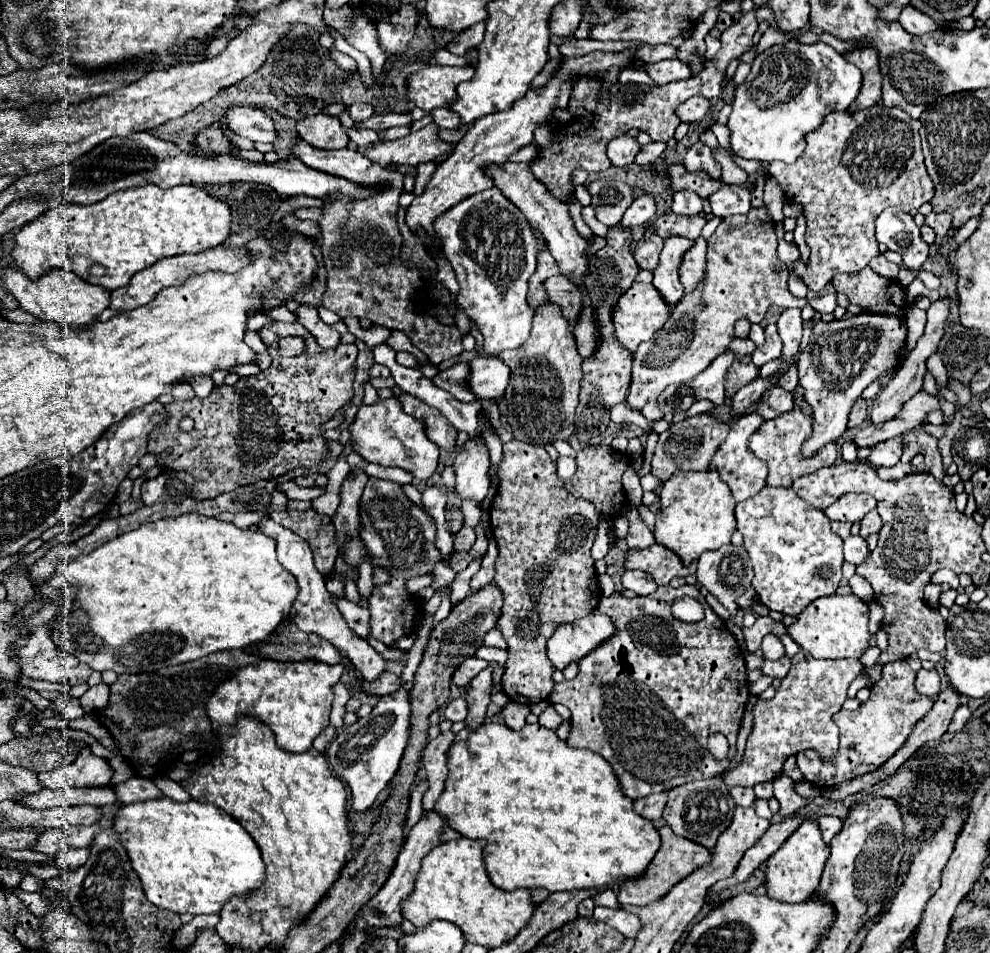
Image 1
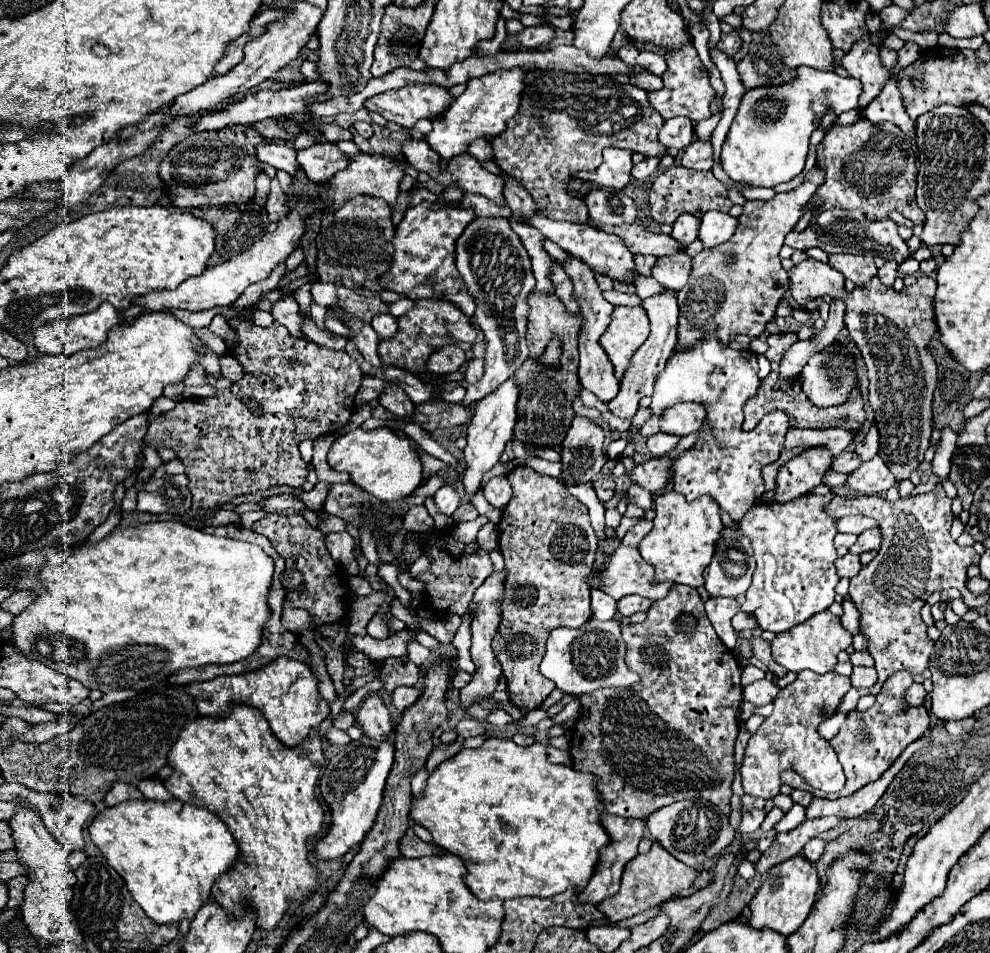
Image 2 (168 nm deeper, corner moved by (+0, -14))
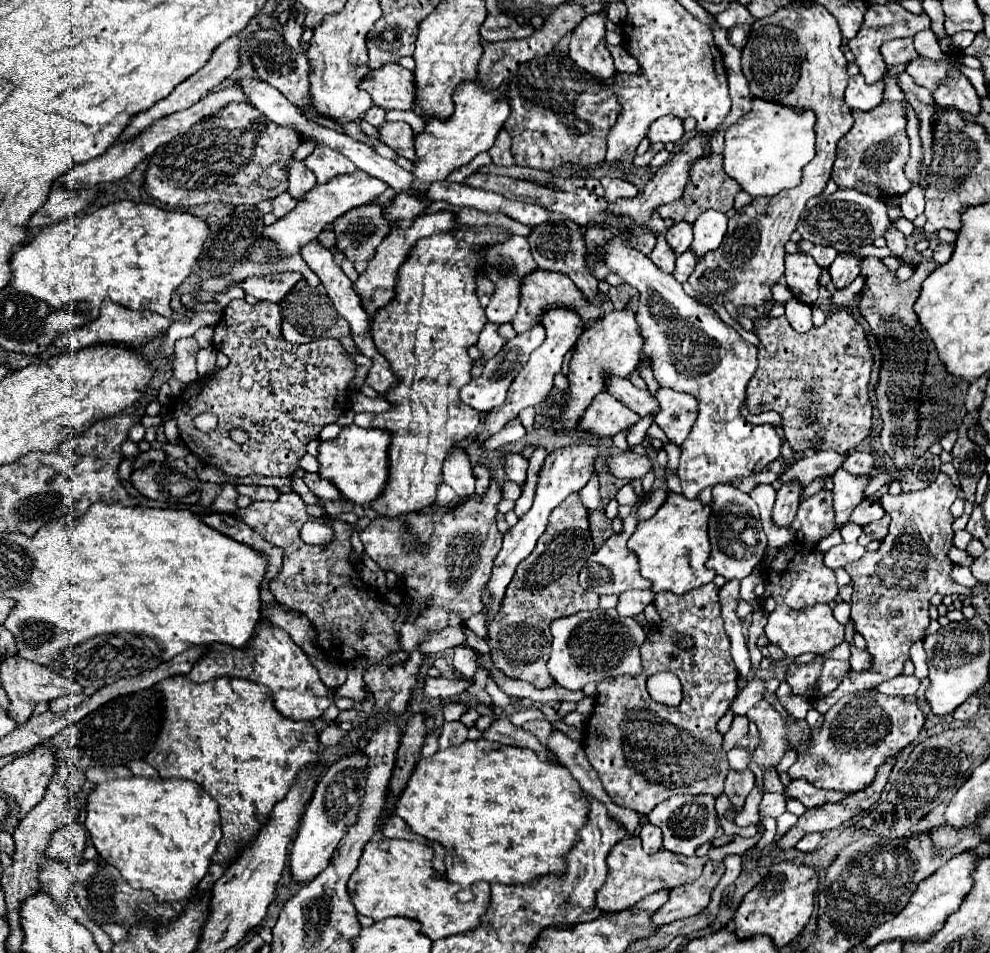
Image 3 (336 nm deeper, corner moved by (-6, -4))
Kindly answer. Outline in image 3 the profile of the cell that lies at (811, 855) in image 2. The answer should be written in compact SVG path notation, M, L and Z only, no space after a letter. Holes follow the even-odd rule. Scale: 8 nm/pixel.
M808 833L806 837L802 837L802 839L798 841L796 849L798 849L798 851L802 851L802 853L810 853L810 851L814 851L814 849L818 847L820 839L822 839L822 835L820 835L820 833Z

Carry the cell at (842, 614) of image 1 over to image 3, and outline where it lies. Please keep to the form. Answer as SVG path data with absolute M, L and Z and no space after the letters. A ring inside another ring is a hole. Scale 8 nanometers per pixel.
M778 605L768 617L764 633L770 643L778 645L786 653L786 657L792 657L792 659L802 653L826 655L844 641L844 625L834 619L832 609L828 605L814 605L802 611L790 611L786 609L786 605Z

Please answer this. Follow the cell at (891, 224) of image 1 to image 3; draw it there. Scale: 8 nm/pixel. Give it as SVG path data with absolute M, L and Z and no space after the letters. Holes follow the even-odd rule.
M838 189L832 195L812 197L798 221L796 231L802 235L802 239L808 239L816 245L830 245L842 253L858 249L862 245L872 245L876 237L884 237L890 225L892 221L888 217L888 209L882 199L874 199L854 189Z

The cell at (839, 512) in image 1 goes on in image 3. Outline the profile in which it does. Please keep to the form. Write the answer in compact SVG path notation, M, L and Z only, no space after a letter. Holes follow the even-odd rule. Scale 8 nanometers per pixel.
M864 499L850 515L850 521L856 523L856 525L868 525L876 519L882 519L884 517L884 509L878 501L872 501L872 499Z

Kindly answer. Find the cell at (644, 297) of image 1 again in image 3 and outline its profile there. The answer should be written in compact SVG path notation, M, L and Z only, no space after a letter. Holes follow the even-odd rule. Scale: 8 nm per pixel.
M630 309L612 311L602 319L594 321L590 327L586 327L584 333L578 337L570 361L570 373L568 373L570 389L568 389L566 413L562 415L560 423L552 425L552 429L556 429L558 433L574 429L578 419L584 415L586 407L592 403L592 397L604 389L604 377L606 375L628 377L634 371L634 365L638 365L640 353L642 353L642 335L638 335L636 313Z

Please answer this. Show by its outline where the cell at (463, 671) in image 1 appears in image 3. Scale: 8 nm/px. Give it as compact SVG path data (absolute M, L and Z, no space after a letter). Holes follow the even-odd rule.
M458 645L458 649L454 649L454 661L452 661L452 665L466 679L474 679L476 671L478 671L476 657L474 657L474 653L472 653L472 649L468 645Z

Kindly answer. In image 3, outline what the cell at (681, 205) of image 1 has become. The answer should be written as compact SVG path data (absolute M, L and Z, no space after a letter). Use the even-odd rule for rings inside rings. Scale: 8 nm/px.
M688 221L674 223L674 227L670 227L666 231L666 241L676 251L676 255L684 253L690 247L690 241L692 241L692 225Z

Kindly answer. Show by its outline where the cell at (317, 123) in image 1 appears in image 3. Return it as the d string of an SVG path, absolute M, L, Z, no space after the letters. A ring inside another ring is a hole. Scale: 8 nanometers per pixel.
M316 145L314 153L310 157L306 157L306 167L314 171L318 183L326 183L336 175L344 175L344 173L354 173L356 165L346 159L342 153L326 147L326 145Z

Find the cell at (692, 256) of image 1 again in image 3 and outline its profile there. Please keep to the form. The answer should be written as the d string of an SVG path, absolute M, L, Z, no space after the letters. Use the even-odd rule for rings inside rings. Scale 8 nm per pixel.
M664 235L658 237L658 243L654 247L654 253L648 255L652 259L654 265L658 265L664 273L674 273L674 267L676 267L676 253L670 249L670 245L666 243Z

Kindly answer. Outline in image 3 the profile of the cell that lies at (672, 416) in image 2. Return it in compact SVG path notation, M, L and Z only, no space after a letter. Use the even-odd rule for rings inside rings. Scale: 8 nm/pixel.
M660 389L656 399L660 403L660 411L654 417L654 423L670 441L682 445L694 425L694 417L698 417L696 397L690 397L688 393L676 393L672 389Z

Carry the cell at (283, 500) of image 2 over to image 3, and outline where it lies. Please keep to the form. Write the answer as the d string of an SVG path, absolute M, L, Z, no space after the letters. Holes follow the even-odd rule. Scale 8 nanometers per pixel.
M236 485L240 495L248 495L252 501L278 501L280 491L276 487L260 487L260 485Z

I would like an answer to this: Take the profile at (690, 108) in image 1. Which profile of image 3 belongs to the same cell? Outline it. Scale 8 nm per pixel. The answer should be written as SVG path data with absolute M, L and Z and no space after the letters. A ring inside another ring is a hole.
M666 115L656 119L648 129L648 139L652 143L668 143L668 141L680 141L684 135L684 121L674 115Z

